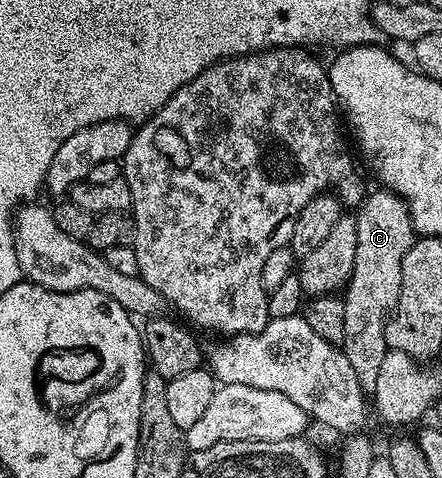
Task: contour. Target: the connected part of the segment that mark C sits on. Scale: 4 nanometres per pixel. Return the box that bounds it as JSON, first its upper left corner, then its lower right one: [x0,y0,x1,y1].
[341,190,417,395]

